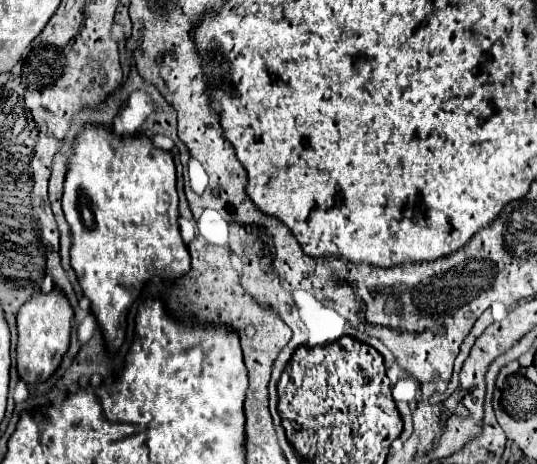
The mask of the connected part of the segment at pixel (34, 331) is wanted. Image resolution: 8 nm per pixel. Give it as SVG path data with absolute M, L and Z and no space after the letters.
M53 287L49 293L37 291L33 297L19 309L17 313L17 371L19 377L27 383L45 381L61 363L61 357L69 349L71 339L71 321L73 321L73 307L67 295Z

